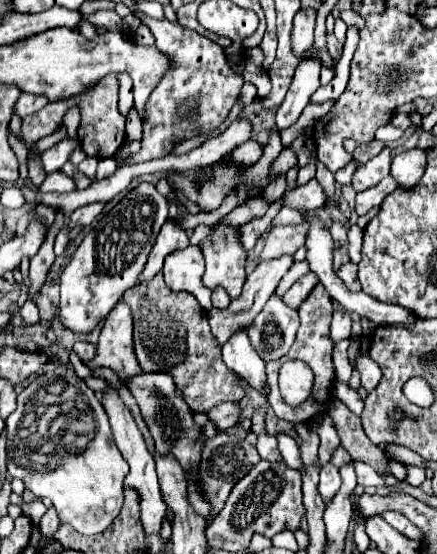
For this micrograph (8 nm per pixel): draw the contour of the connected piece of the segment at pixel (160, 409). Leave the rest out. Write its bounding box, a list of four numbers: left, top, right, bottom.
[127,373,203,483]

